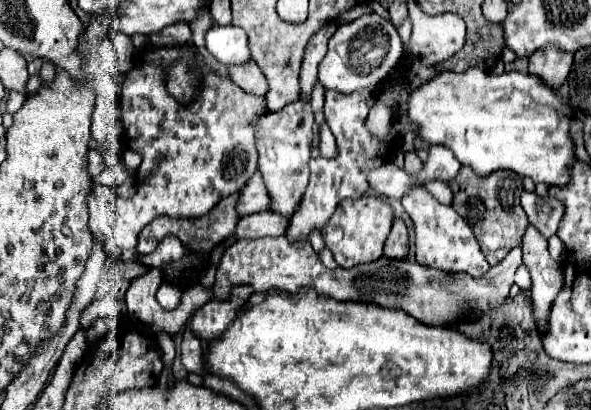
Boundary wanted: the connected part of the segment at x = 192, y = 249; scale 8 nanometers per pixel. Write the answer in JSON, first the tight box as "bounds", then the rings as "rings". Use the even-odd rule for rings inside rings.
{"bounds":[138,192,240,286],"rings":[[[240,192],[224,198],[210,214],[198,218],[198,220],[172,220],[172,218],[166,218],[166,216],[160,216],[156,218],[154,222],[150,222],[142,232],[140,232],[140,238],[138,238],[138,252],[140,254],[152,254],[156,250],[156,246],[166,238],[166,236],[178,236],[180,242],[184,244],[186,248],[186,254],[178,260],[178,262],[166,262],[162,266],[162,272],[164,272],[164,280],[166,282],[172,282],[176,286],[184,286],[184,284],[192,284],[194,280],[198,280],[204,270],[206,270],[206,264],[208,264],[208,254],[212,252],[214,246],[218,246],[220,242],[224,242],[228,236],[234,234],[236,230],[236,224],[240,220],[240,214],[236,212],[236,202],[238,202],[238,196]]]}

